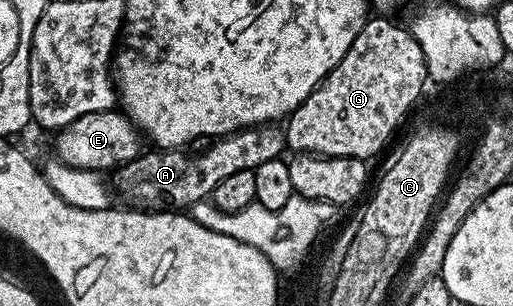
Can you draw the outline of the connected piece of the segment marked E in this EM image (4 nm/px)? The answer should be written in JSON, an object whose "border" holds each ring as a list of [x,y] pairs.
{"border":[[[117,109],[87,113],[87,117],[79,117],[79,121],[71,121],[71,125],[56,132],[55,139],[57,139],[56,158],[62,159],[69,167],[98,173],[112,172],[143,151],[141,132],[124,113]]]}

